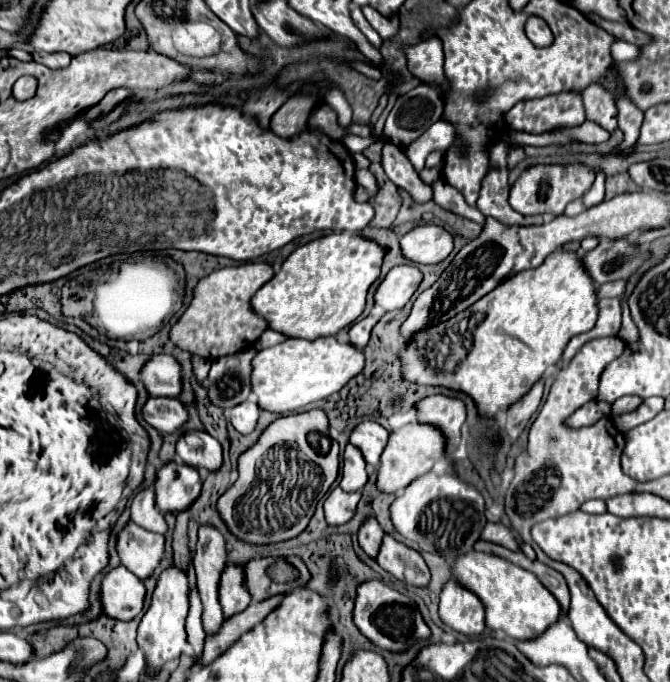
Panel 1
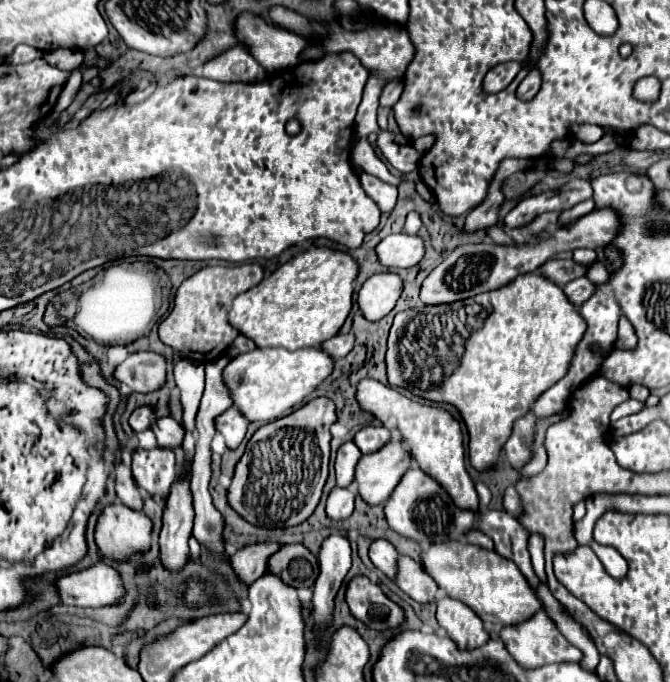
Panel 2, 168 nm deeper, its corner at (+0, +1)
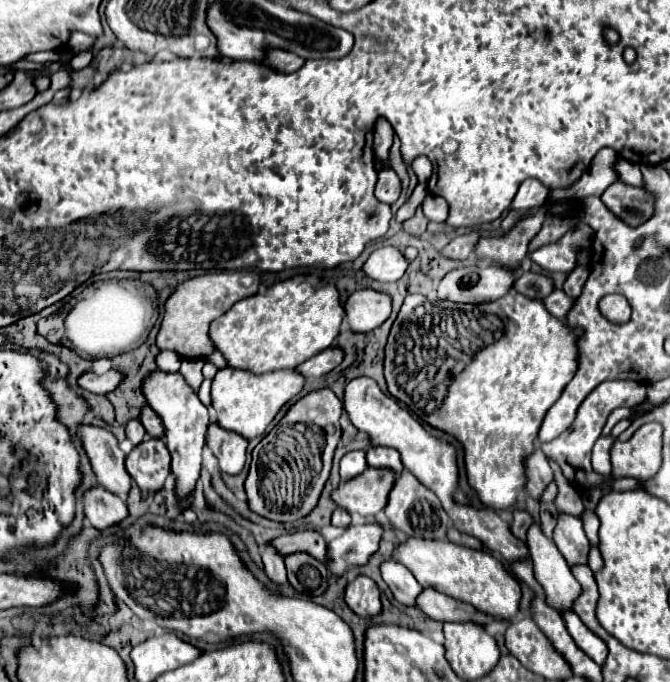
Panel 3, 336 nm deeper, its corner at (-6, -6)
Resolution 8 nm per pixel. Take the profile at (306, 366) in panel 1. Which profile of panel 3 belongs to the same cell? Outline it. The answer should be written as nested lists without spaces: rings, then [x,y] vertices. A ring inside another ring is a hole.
[[[226,367],[220,369],[212,381],[212,405],[218,413],[218,423],[224,429],[232,429],[246,439],[254,439],[266,431],[278,411],[296,397],[306,383],[306,377],[296,369],[268,371],[268,373],[252,373],[244,369]]]

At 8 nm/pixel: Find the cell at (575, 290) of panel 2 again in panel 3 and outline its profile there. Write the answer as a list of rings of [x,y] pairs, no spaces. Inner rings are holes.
[[[556,289],[556,291],[552,291],[552,295],[548,295],[548,297],[544,299],[544,303],[546,303],[546,307],[548,307],[548,311],[550,311],[552,315],[556,315],[558,319],[566,319],[566,315],[568,315],[568,311],[574,307],[576,299],[568,297],[562,289]]]

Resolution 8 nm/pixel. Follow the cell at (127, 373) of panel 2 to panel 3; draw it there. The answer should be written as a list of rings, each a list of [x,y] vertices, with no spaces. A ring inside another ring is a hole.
[[[110,369],[108,373],[104,375],[96,375],[96,373],[86,373],[80,377],[80,385],[92,393],[110,393],[110,391],[116,391],[116,387],[120,387],[120,383],[124,381],[124,373],[122,371],[116,371],[116,369]]]

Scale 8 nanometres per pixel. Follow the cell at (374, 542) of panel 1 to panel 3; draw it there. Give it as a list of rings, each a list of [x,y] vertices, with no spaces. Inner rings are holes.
[[[390,559],[380,565],[382,579],[388,583],[394,599],[402,605],[414,605],[416,595],[422,591],[420,583],[414,579],[414,575],[398,561]]]

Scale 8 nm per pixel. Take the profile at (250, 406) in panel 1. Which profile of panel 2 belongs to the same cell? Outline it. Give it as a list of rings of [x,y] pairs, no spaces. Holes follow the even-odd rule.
[[[228,408],[226,412],[222,412],[222,416],[214,418],[214,424],[216,424],[216,432],[224,436],[226,446],[230,450],[236,450],[240,446],[248,428],[248,420],[238,412],[238,408]]]

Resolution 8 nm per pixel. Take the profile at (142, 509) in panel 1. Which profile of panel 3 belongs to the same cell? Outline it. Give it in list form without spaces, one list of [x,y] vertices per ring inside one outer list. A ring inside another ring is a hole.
[[[94,425],[80,427],[80,437],[92,461],[92,469],[98,477],[98,483],[110,493],[126,499],[132,487],[132,479],[124,467],[126,455],[118,447],[116,437],[110,431]]]

